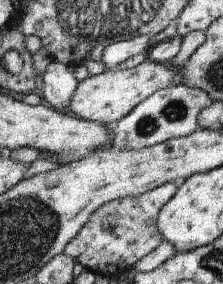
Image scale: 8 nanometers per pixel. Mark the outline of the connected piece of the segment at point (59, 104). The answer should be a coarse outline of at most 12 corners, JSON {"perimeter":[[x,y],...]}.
{"perimeter":[[52,61],[43,101],[68,111],[79,82],[74,68]]}

